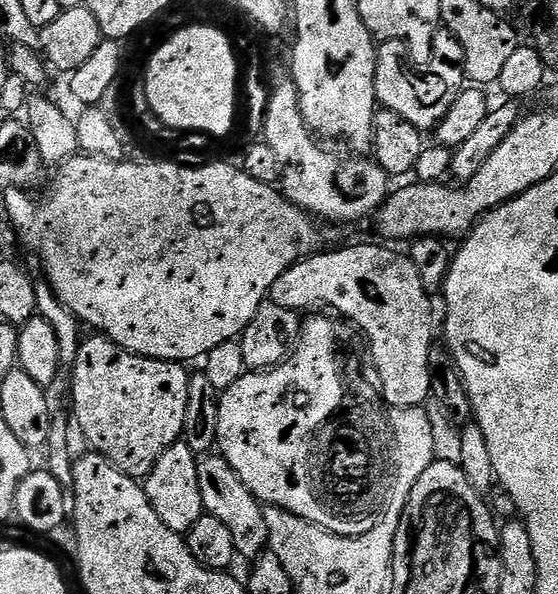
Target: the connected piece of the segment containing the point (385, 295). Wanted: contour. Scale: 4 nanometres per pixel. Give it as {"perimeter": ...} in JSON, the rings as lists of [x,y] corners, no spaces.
{"perimeter":[[[345,246],[342,250],[321,253],[314,253],[296,262],[287,272],[283,272],[283,276],[279,276],[279,280],[275,280],[275,284],[269,290],[271,301],[283,308],[291,308],[298,312],[312,311],[317,308],[312,306],[317,305],[330,306],[334,310],[330,310],[334,315],[342,319],[350,318],[365,333],[365,338],[369,341],[369,354],[373,357],[374,368],[377,369],[376,381],[379,383],[386,407],[424,406],[432,388],[431,372],[428,371],[428,354],[435,345],[434,299],[423,288],[423,280],[419,280],[419,272],[415,272],[415,264],[409,259],[408,253],[396,254],[385,246]]]}

